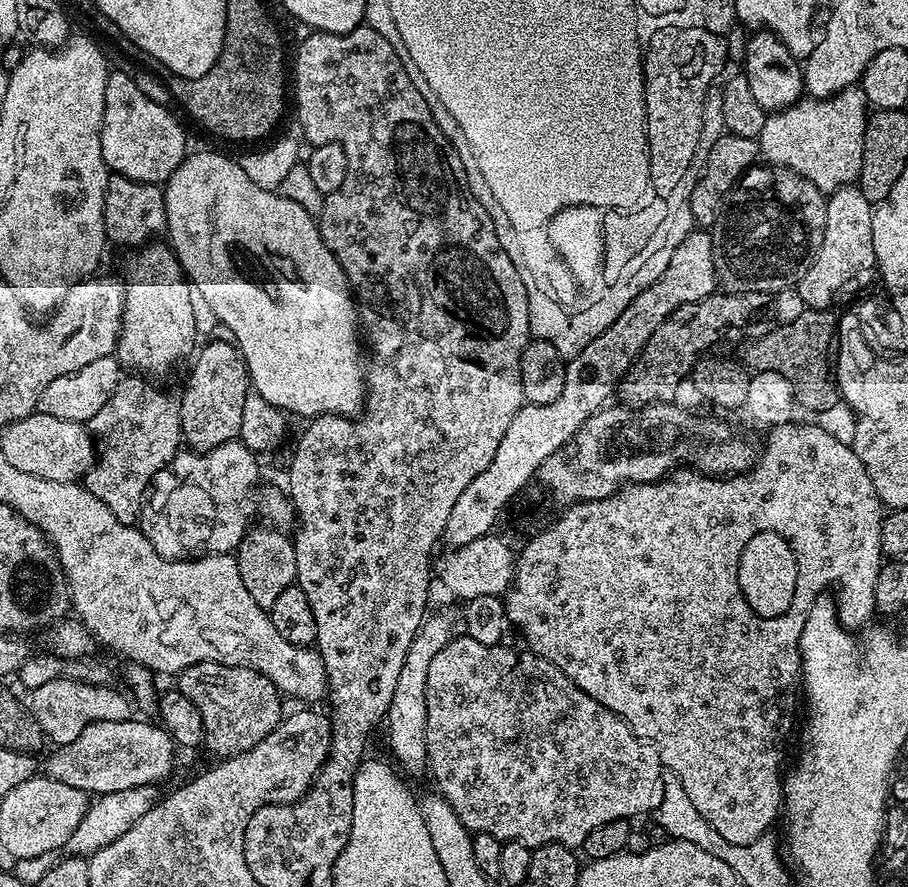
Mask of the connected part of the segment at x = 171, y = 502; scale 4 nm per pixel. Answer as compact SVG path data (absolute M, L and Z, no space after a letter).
M239 440L206 452L177 452L171 463L152 480L141 505L140 531L169 560L227 555L235 551L249 531L252 514L256 512L258 460L255 452Z

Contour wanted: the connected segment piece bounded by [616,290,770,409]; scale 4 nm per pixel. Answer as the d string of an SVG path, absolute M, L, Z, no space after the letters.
M723 290L712 292L698 302L680 306L651 334L640 356L631 364L617 387L616 396L623 407L644 408L652 403L671 403L684 381L691 375L697 360L720 340L727 328L740 328L770 304L763 292L733 294Z

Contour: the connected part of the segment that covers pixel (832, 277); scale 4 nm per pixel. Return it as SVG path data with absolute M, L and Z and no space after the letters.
M845 186L838 189L837 192L831 193L827 197L827 202L826 230L822 238L822 246L818 246L818 254L814 258L810 270L806 270L806 274L802 274L798 285L802 302L805 309L808 310L813 308L831 309L832 303L839 296L848 296L851 292L858 291L871 276L875 277L878 272L874 254L874 226L872 225L874 206L866 198L866 194L862 194L859 186Z

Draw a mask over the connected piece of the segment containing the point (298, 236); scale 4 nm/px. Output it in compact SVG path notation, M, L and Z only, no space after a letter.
M196 152L185 155L184 161L174 170L174 174L163 185L164 205L166 206L166 236L170 247L176 253L193 288L202 292L207 299L210 310L217 314L219 323L225 324L234 334L235 345L244 355L248 367L248 379L251 387L272 408L281 408L284 412L293 412L296 416L311 418L335 414L355 417L366 404L366 368L360 365L360 344L362 348L362 332L358 327L358 305L353 297L348 279L338 266L338 258L330 254L326 242L322 242L320 225L317 217L311 216L298 202L290 202L290 198L280 195L279 191L254 186L250 178L246 178L246 170L235 160L223 156L220 152Z

